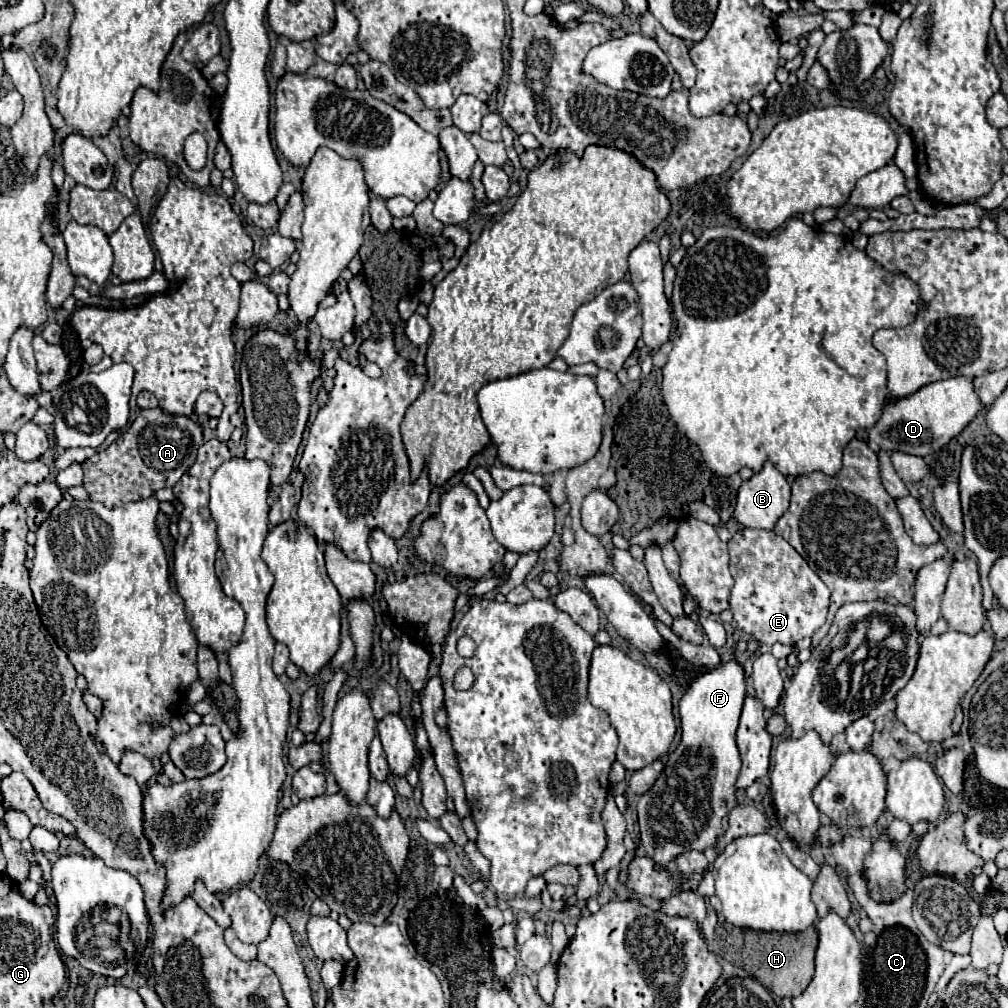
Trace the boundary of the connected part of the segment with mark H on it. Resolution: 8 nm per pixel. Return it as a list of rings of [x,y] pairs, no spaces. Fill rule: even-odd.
[[[727,921],[719,923],[711,941],[711,947],[717,957],[727,963],[733,963],[745,969],[751,977],[761,981],[777,997],[797,997],[801,995],[809,981],[813,979],[813,957],[817,947],[817,929],[809,927],[807,931],[795,933],[765,933],[755,929],[741,929],[729,925]]]

